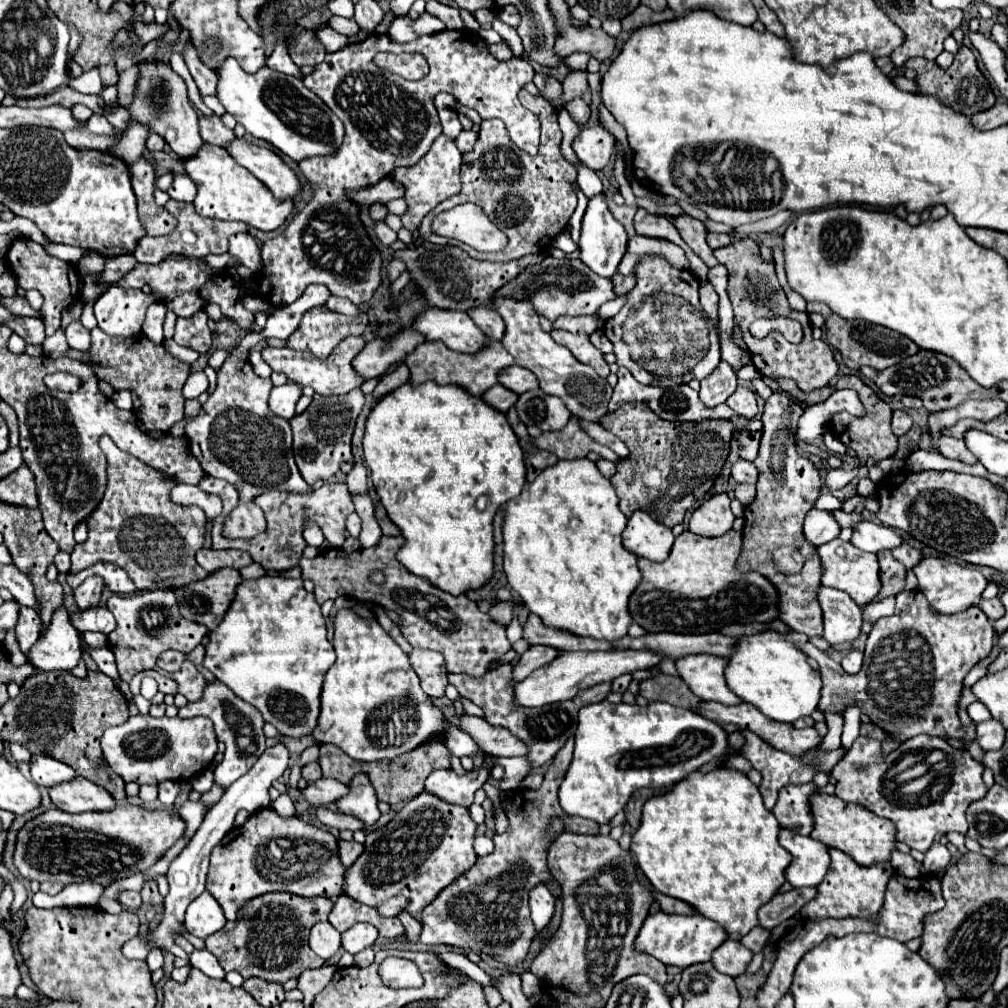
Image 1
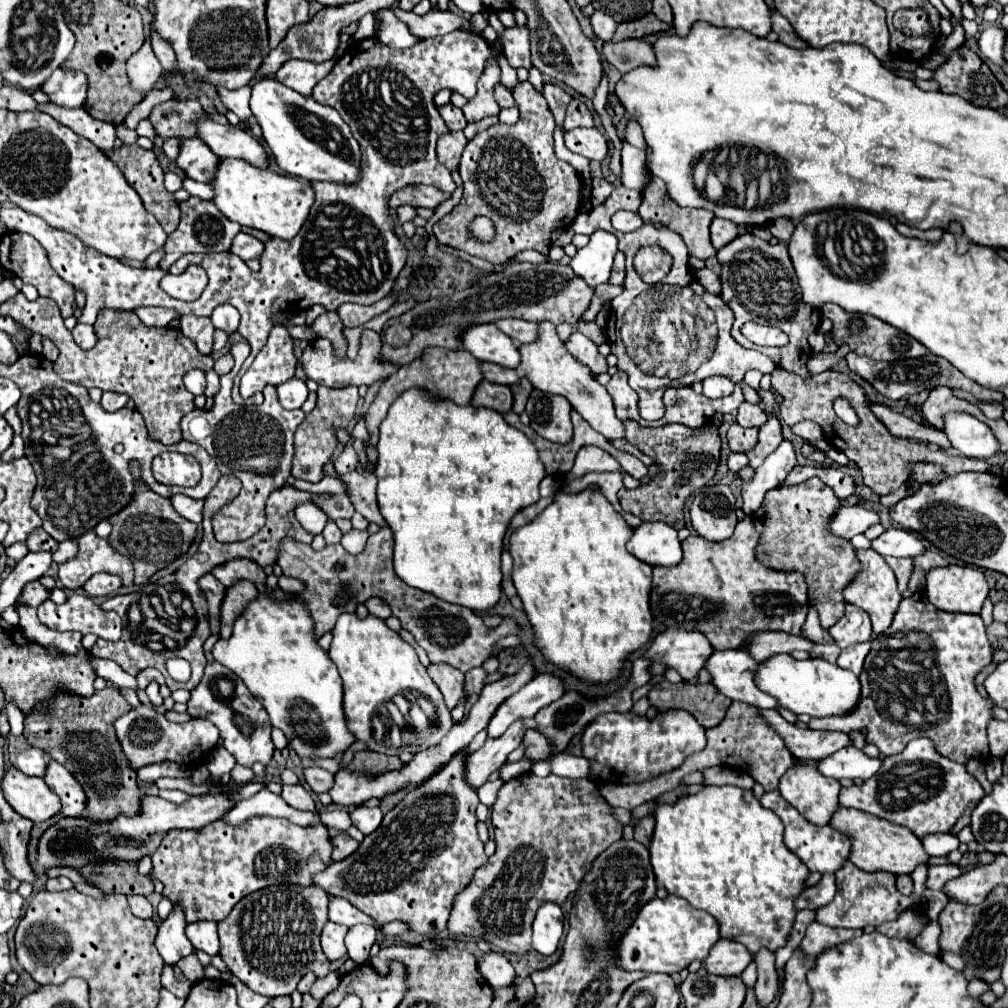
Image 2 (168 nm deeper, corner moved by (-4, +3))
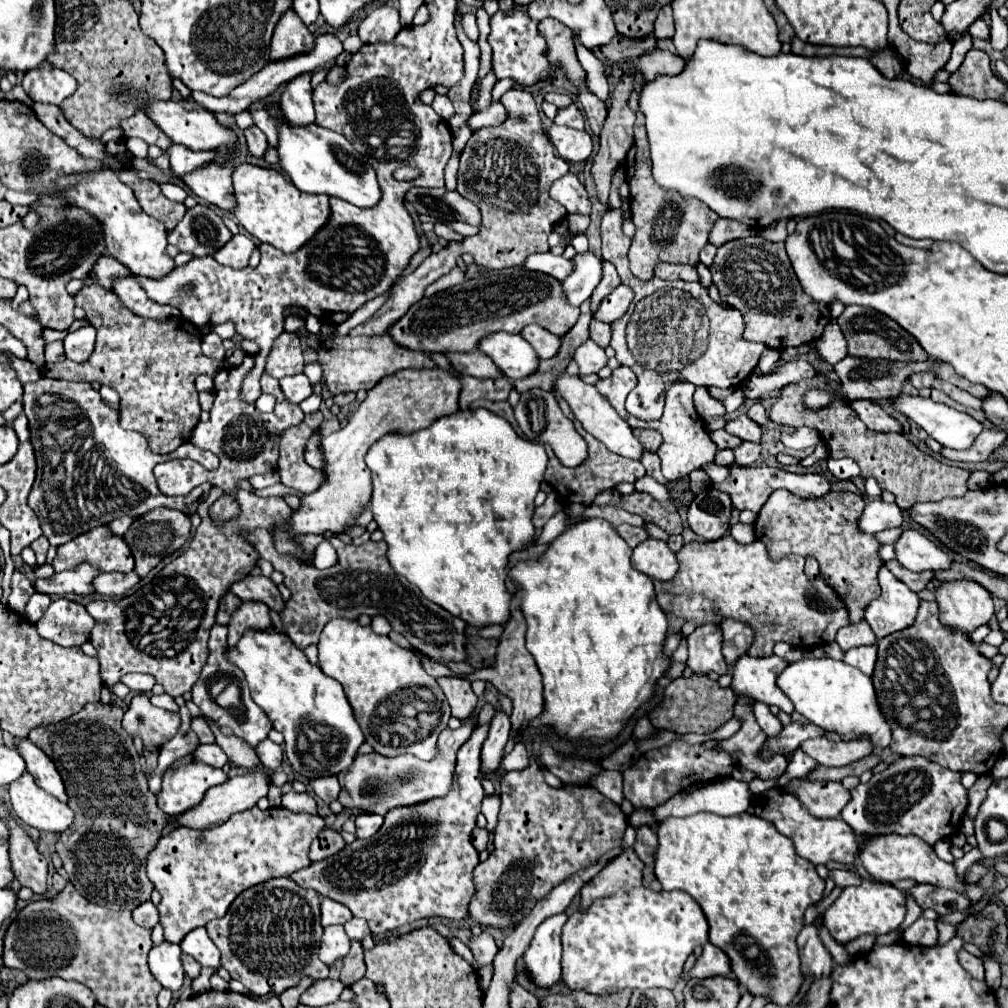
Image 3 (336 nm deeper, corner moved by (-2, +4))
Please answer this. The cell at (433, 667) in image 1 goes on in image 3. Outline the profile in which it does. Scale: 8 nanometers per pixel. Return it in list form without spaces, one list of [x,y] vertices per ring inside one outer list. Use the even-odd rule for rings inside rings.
[[[445,676],[445,678],[439,678],[437,684],[443,690],[443,694],[447,696],[451,714],[459,720],[469,718],[477,706],[477,696],[471,690],[471,682],[459,676]]]

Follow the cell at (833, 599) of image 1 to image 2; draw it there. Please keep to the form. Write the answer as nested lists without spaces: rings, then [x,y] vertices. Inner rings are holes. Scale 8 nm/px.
[[[849,603],[845,605],[845,615],[829,629],[829,633],[841,649],[857,643],[865,643],[873,637],[871,621],[867,613],[863,613],[863,609]]]

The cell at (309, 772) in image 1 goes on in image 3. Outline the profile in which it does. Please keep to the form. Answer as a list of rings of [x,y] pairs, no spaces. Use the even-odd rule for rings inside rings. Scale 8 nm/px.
[[[321,776],[321,778],[311,778],[309,780],[309,786],[311,790],[315,792],[315,796],[319,796],[323,802],[333,802],[337,800],[339,796],[339,782],[337,782],[337,776]]]

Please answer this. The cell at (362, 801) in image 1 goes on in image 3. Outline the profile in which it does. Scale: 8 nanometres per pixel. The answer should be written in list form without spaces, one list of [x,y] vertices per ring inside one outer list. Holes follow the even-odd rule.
[[[361,812],[361,814],[357,814],[355,824],[357,824],[357,838],[369,838],[369,836],[373,836],[381,828],[383,816]]]

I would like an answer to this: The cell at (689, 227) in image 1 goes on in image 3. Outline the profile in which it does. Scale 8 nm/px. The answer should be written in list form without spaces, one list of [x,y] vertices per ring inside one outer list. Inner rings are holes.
[[[637,112],[635,122],[635,144],[625,158],[625,172],[631,190],[631,220],[637,226],[633,236],[633,244],[629,248],[629,268],[633,276],[639,280],[651,280],[653,268],[657,262],[673,262],[673,264],[697,264],[699,252],[707,244],[707,236],[719,218],[709,206],[701,200],[681,198],[677,192],[665,192],[651,174],[651,152],[645,132],[645,116]],[[665,232],[673,232],[673,236],[665,236]]]

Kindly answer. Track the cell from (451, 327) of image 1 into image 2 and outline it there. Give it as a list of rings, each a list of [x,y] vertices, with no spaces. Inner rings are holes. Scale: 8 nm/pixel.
[[[493,323],[469,327],[463,335],[463,349],[467,349],[479,361],[497,363],[507,369],[517,369],[521,363],[519,345],[501,333]]]

